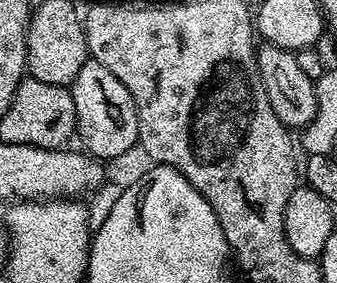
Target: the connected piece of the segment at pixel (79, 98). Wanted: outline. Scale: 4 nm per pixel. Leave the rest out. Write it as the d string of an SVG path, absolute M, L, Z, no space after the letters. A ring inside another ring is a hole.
M89 60L82 64L82 72L74 76L72 99L76 113L76 134L79 145L97 160L120 158L131 146L137 145L140 137L136 105L122 80L110 72L110 68L102 68L102 64Z

